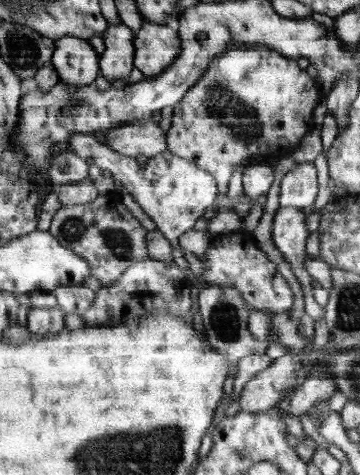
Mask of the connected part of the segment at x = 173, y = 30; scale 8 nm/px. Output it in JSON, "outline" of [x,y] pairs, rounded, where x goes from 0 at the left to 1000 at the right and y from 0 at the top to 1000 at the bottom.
{"outline":[[[428,51],[406,55],[378,72],[378,147],[400,156],[406,168],[450,160],[483,131],[506,118],[506,76],[483,51]]]}

